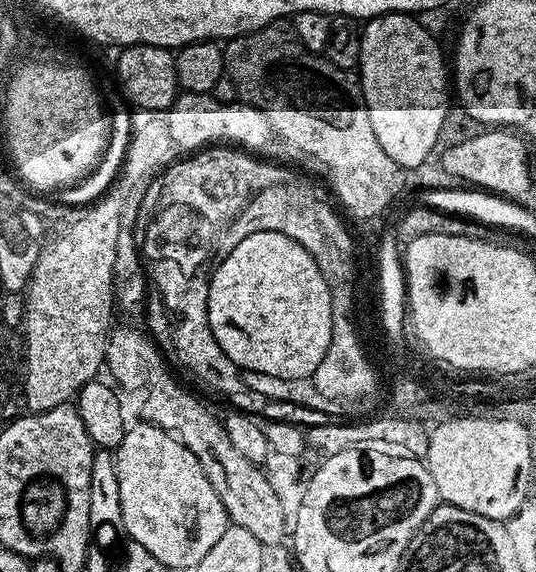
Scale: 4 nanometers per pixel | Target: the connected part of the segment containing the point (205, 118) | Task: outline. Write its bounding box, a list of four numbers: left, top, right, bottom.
[164,92,272,151]

